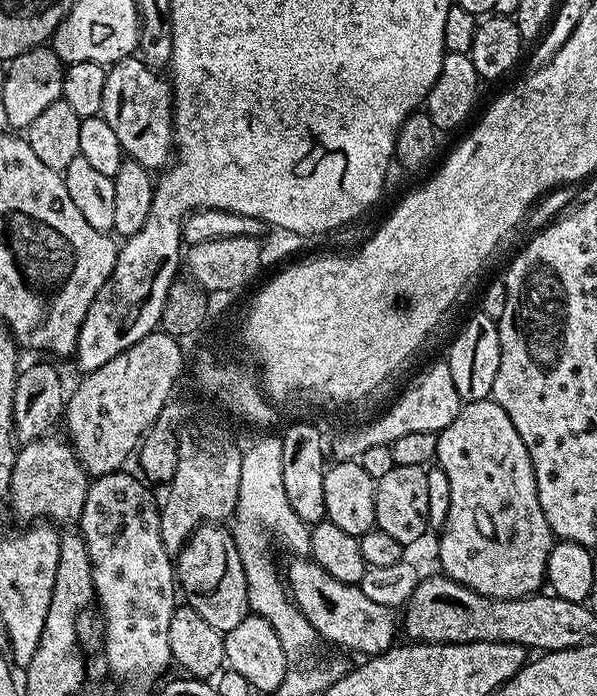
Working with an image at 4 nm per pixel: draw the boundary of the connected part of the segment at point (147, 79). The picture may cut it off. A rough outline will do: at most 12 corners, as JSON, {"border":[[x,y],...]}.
{"border":[[139,55],[106,71],[100,117],[118,142],[174,148],[172,85]]}

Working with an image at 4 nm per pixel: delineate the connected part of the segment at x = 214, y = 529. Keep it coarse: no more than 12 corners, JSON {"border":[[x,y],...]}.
{"border":[[204,524],[174,560],[179,591],[214,630],[250,615],[235,535]]}

